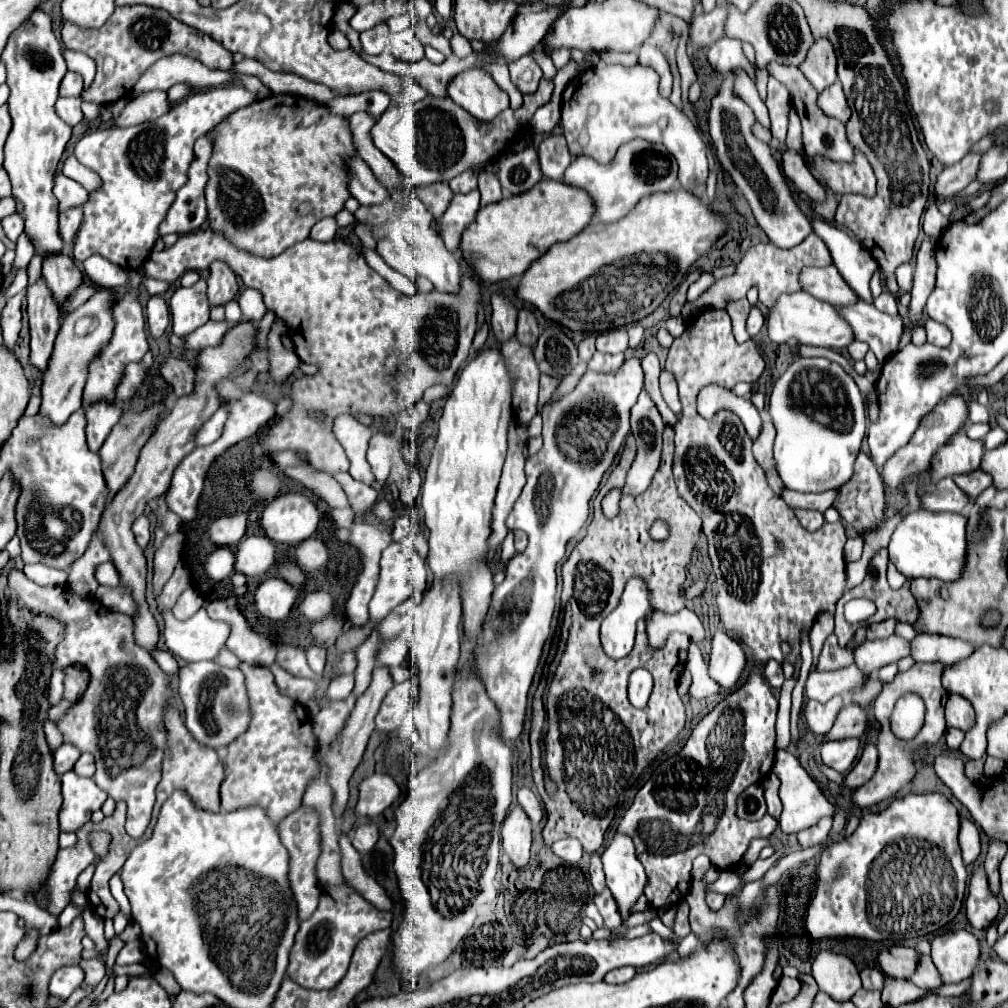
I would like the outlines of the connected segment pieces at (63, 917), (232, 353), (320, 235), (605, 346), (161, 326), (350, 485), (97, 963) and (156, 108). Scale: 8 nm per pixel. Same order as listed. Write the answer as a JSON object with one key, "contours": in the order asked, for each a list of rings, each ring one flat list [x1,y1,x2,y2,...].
{"contours":[[[68,904,68,906,64,908,64,912,58,916,58,926,60,926,60,928,66,928,78,914,82,914,82,910,76,910,76,906]],[[240,320,240,322,236,322,234,326,228,328,228,332,224,334,224,338,218,346,202,348,198,352,194,390,174,402,174,408,170,410,170,414,158,424,156,434,152,434,152,438,140,450,140,458,138,458,138,464,136,464,132,478,128,480,124,490,120,490,120,494,116,494,110,500,110,504,106,506,106,510,102,514,100,530,104,534,104,542,110,550,112,562,116,564,116,570,120,572,122,584,132,588,134,600,138,602,138,616,134,618,134,624,136,624,134,638,146,650,154,650,158,646,158,626,156,626,156,620,150,614,148,604,144,600,146,558,142,554,142,548,134,542,132,524,134,524,136,518,140,518,144,514,144,508,150,500,160,498,160,494,164,494,168,490,174,468,182,462,184,456,188,456,196,448,196,436,200,432,200,426,220,408,220,394,216,392,216,384,220,380,228,380,234,374,238,374,240,364,246,362,246,358,252,350,256,350,256,344,258,344,256,334,258,334,258,326,252,320]],[[324,218,318,222,318,226,312,228,310,238,318,240,318,242,332,242,338,234,338,224,334,218]],[[616,328,608,332,600,332,596,338,596,348,606,354,618,354,628,350,628,332,626,328]],[[150,296,146,306,146,318,148,318,148,328,152,336,154,338,162,336,170,322,170,308,162,296]],[[334,472,332,478,336,478,336,480,342,484,342,488,344,488,346,494,348,494,348,500,350,500,350,504,352,504,352,510,354,510,356,514,364,514,366,510,370,510,370,508,376,504,378,492,376,492,372,486,354,480,348,472]],[[90,958,90,960,82,960,80,968,86,972,86,982,88,984,98,984,104,978,104,962,98,958]],[[154,90,154,92,144,92,142,96,130,100,130,104,122,110,122,114,118,118,114,118,114,126,116,128,128,128,128,126,136,126,142,122,152,122,158,120,160,116,170,112,170,102,166,92,162,90]]]}

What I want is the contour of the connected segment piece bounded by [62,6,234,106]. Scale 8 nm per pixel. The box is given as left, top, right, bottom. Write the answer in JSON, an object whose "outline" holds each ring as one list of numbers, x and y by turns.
{"outline":[[122,6,116,8,108,22,98,30,80,30,78,26,66,24,62,28,62,42,68,50,84,52,96,62,96,78,82,92,82,100,94,102,98,106,112,104,124,96,128,96,138,82,138,78,160,58,170,54,186,54,200,60,204,66,214,70,229,71,232,68,233,54,212,42,212,38,204,32,188,28,186,24,172,18,166,10,152,6]]}

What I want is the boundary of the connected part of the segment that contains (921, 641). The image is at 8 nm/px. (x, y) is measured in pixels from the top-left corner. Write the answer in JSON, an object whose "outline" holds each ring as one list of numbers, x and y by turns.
{"outline":[[920,634,910,644,912,658,916,662,942,662,942,664,954,664,958,660,964,660,976,648,972,642,938,634]]}

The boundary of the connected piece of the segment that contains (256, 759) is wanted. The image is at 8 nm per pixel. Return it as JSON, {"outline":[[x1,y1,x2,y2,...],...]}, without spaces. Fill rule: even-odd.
{"outline":[[240,664,248,680,248,694,252,698,252,728,246,730,232,746,228,746,226,778,220,788,220,810,234,810,240,806,264,806,268,816,276,822,284,820,288,812,302,804,302,794,308,780,318,766,314,754,318,752,316,736,312,734,312,720,308,708,284,694,280,694,274,676,264,666]]}

